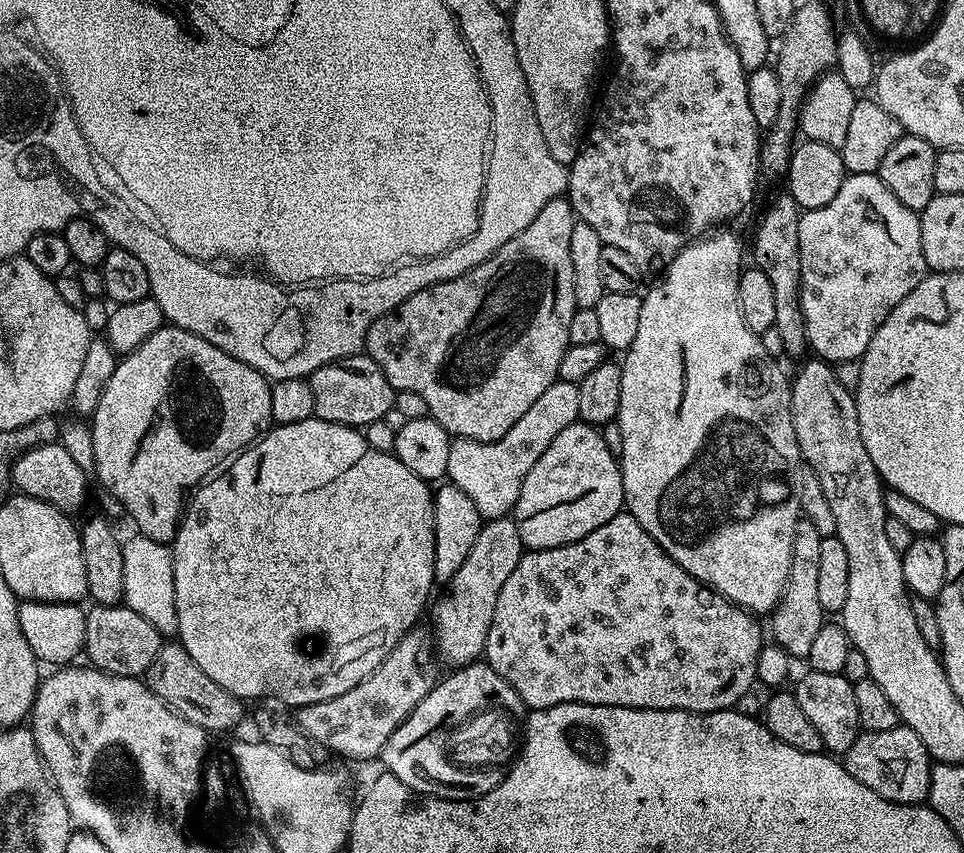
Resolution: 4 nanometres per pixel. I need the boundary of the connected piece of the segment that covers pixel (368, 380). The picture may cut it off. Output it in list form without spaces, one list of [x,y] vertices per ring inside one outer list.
[[[366,354],[344,356],[332,364],[323,364],[312,372],[308,385],[314,392],[315,419],[331,424],[363,426],[385,419],[394,408],[394,389],[386,382],[386,374]]]

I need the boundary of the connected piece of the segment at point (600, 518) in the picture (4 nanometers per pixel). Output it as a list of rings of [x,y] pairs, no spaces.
[[[577,422],[570,426],[566,426],[566,430],[562,430],[562,434],[558,434],[558,438],[554,438],[554,442],[550,442],[550,446],[546,446],[546,454],[542,454],[542,458],[538,458],[538,462],[534,462],[534,467],[530,469],[530,474],[526,474],[526,482],[522,482],[522,494],[518,498],[518,502],[514,509],[516,533],[518,534],[521,545],[523,545],[525,549],[539,550],[541,548],[557,548],[563,544],[574,542],[586,534],[590,534],[590,530],[598,530],[598,526],[610,522],[610,518],[621,515],[624,507],[624,483],[622,482],[620,463],[617,455],[613,454],[604,443],[603,434],[599,427]]]

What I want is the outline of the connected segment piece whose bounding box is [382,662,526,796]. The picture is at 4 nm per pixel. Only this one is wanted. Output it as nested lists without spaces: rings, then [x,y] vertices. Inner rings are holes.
[[[473,662],[449,672],[452,673],[441,684],[433,683],[429,687],[422,702],[418,702],[418,706],[414,706],[412,713],[400,723],[398,730],[390,734],[382,753],[382,761],[384,760],[385,766],[388,767],[385,769],[391,775],[398,777],[407,788],[426,796],[437,796],[439,792],[444,792],[444,788],[448,788],[448,784],[456,784],[452,768],[444,766],[440,770],[442,764],[436,764],[436,752],[443,743],[444,734],[452,724],[463,719],[468,712],[472,712],[472,708],[480,708],[484,704],[502,702],[505,704],[505,712],[513,718],[523,717],[526,712],[516,691],[504,681],[502,674],[495,672],[488,663]],[[430,748],[436,748],[434,754],[430,754]]]

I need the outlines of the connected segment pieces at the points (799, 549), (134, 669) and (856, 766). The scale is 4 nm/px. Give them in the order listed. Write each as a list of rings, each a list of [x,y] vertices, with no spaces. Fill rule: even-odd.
[[[797,519],[792,531],[792,561],[789,564],[787,580],[780,591],[780,597],[770,613],[772,636],[775,647],[789,657],[806,658],[818,630],[826,623],[822,602],[818,602],[818,546],[820,535],[809,520]]]
[[[93,603],[87,609],[85,618],[85,642],[83,655],[88,656],[87,663],[104,672],[113,672],[116,676],[143,677],[148,671],[150,662],[158,658],[158,650],[162,643],[160,631],[142,614],[130,610],[123,603]]]
[[[897,726],[881,732],[861,731],[854,746],[843,753],[842,763],[850,775],[862,782],[862,786],[870,786],[874,794],[895,804],[918,804],[928,799],[934,764],[922,738],[918,738],[914,730]]]

